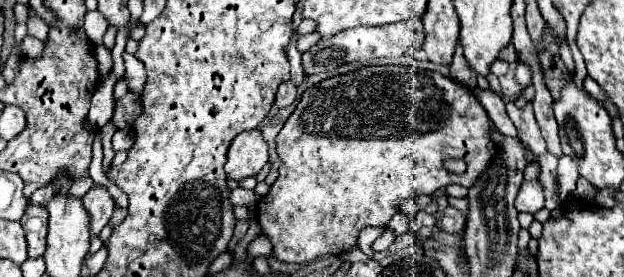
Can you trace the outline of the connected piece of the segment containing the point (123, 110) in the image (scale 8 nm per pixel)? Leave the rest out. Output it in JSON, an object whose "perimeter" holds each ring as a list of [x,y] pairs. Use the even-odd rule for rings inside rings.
{"perimeter":[[[128,91],[116,102],[112,121],[118,129],[129,129],[142,110],[140,96]]]}

